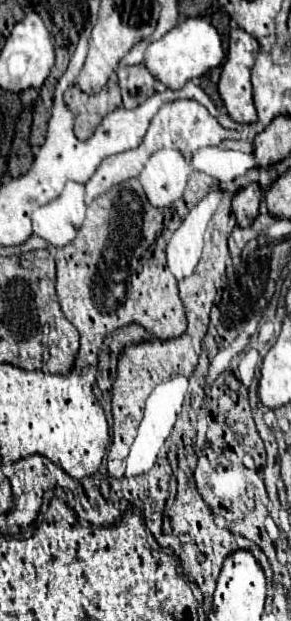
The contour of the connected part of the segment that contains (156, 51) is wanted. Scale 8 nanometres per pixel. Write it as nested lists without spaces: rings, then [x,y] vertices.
[[[185,18],[171,32],[167,32],[161,40],[151,42],[145,50],[145,66],[147,70],[169,90],[181,90],[185,82],[193,78],[201,78],[211,68],[219,66],[225,58],[219,32],[205,18]]]

